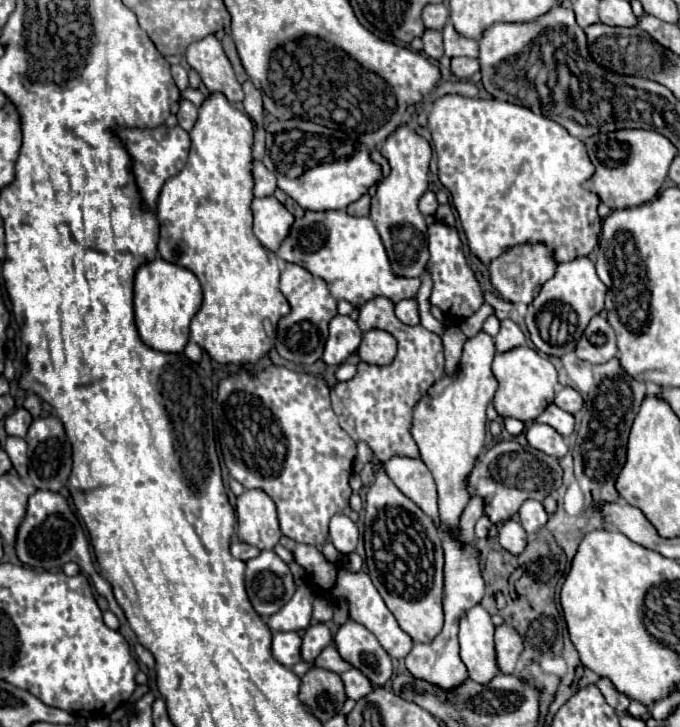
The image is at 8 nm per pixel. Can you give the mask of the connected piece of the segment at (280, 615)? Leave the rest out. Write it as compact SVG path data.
M300 585L290 599L278 613L274 613L268 619L268 627L276 631L300 631L308 629L312 621L312 601L316 597L316 591L312 585Z

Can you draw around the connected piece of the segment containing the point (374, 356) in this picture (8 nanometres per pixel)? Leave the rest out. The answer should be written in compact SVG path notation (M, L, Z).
M370 329L364 333L358 347L358 357L372 365L388 365L396 355L396 339L382 329Z

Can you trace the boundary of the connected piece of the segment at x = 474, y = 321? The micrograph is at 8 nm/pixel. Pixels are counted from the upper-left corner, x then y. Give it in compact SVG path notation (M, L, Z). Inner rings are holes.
M484 303L470 319L464 319L464 321L460 323L460 329L464 331L466 337L474 337L476 333L482 331L482 323L484 323L490 315L494 315L494 309L492 309L488 303Z

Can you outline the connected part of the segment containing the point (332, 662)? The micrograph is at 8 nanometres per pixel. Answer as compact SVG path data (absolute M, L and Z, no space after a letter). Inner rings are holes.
M330 645L320 653L320 657L316 659L316 665L318 667L324 667L324 669L330 669L334 673L344 673L344 671L352 669L352 665L340 657L338 649L336 647L330 647Z

